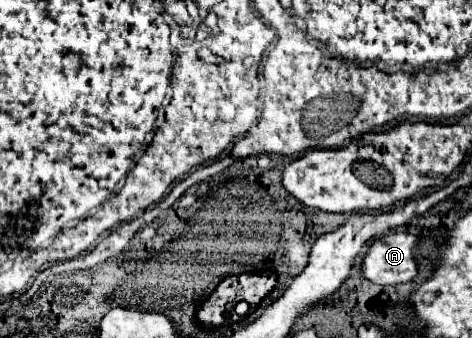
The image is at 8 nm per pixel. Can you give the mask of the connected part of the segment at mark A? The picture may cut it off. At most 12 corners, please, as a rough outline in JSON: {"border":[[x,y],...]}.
{"border":[[389,233],[363,257],[377,285],[417,275],[417,237]]}

